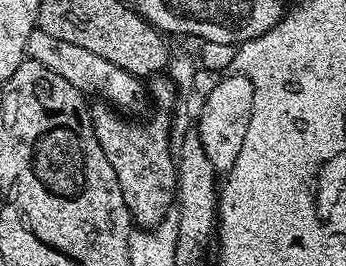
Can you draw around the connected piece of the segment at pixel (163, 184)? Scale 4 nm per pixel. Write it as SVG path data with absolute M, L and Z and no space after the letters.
M99 101L96 104L91 107L91 120L96 127L97 141L101 141L101 149L105 149L105 157L109 157L113 173L117 173L117 181L132 220L140 228L155 228L163 222L177 199L177 159L173 154L173 138L168 120L151 119L148 123L130 123L127 120L130 118L124 117L106 102Z

